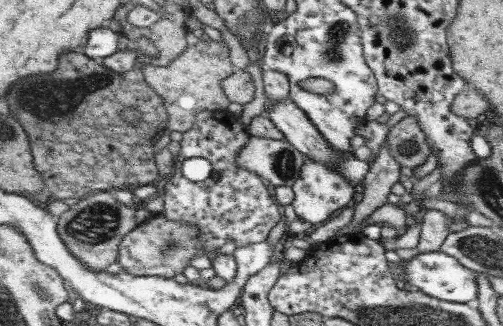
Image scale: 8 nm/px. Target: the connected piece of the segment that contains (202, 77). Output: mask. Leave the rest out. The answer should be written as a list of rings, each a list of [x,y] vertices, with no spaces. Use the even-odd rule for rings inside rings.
[[[213,39],[199,40],[189,46],[185,53],[177,56],[167,67],[155,66],[151,63],[139,63],[143,67],[143,77],[149,86],[164,100],[163,106],[167,109],[169,121],[167,129],[152,146],[152,153],[160,157],[166,145],[170,142],[171,131],[186,132],[195,127],[198,114],[203,111],[227,111],[227,106],[232,103],[222,87],[222,79],[227,79],[237,71],[229,59],[229,47],[225,40]]]

